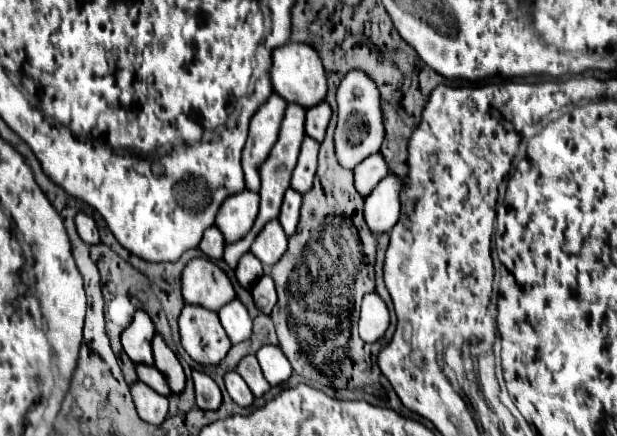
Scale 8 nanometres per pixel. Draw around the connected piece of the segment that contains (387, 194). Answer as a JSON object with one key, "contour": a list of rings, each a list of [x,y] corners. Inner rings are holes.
{"contour":[[[386,175],[378,187],[366,197],[366,223],[374,233],[384,233],[394,227],[400,217],[400,193],[406,187],[406,179],[394,179]]]}

